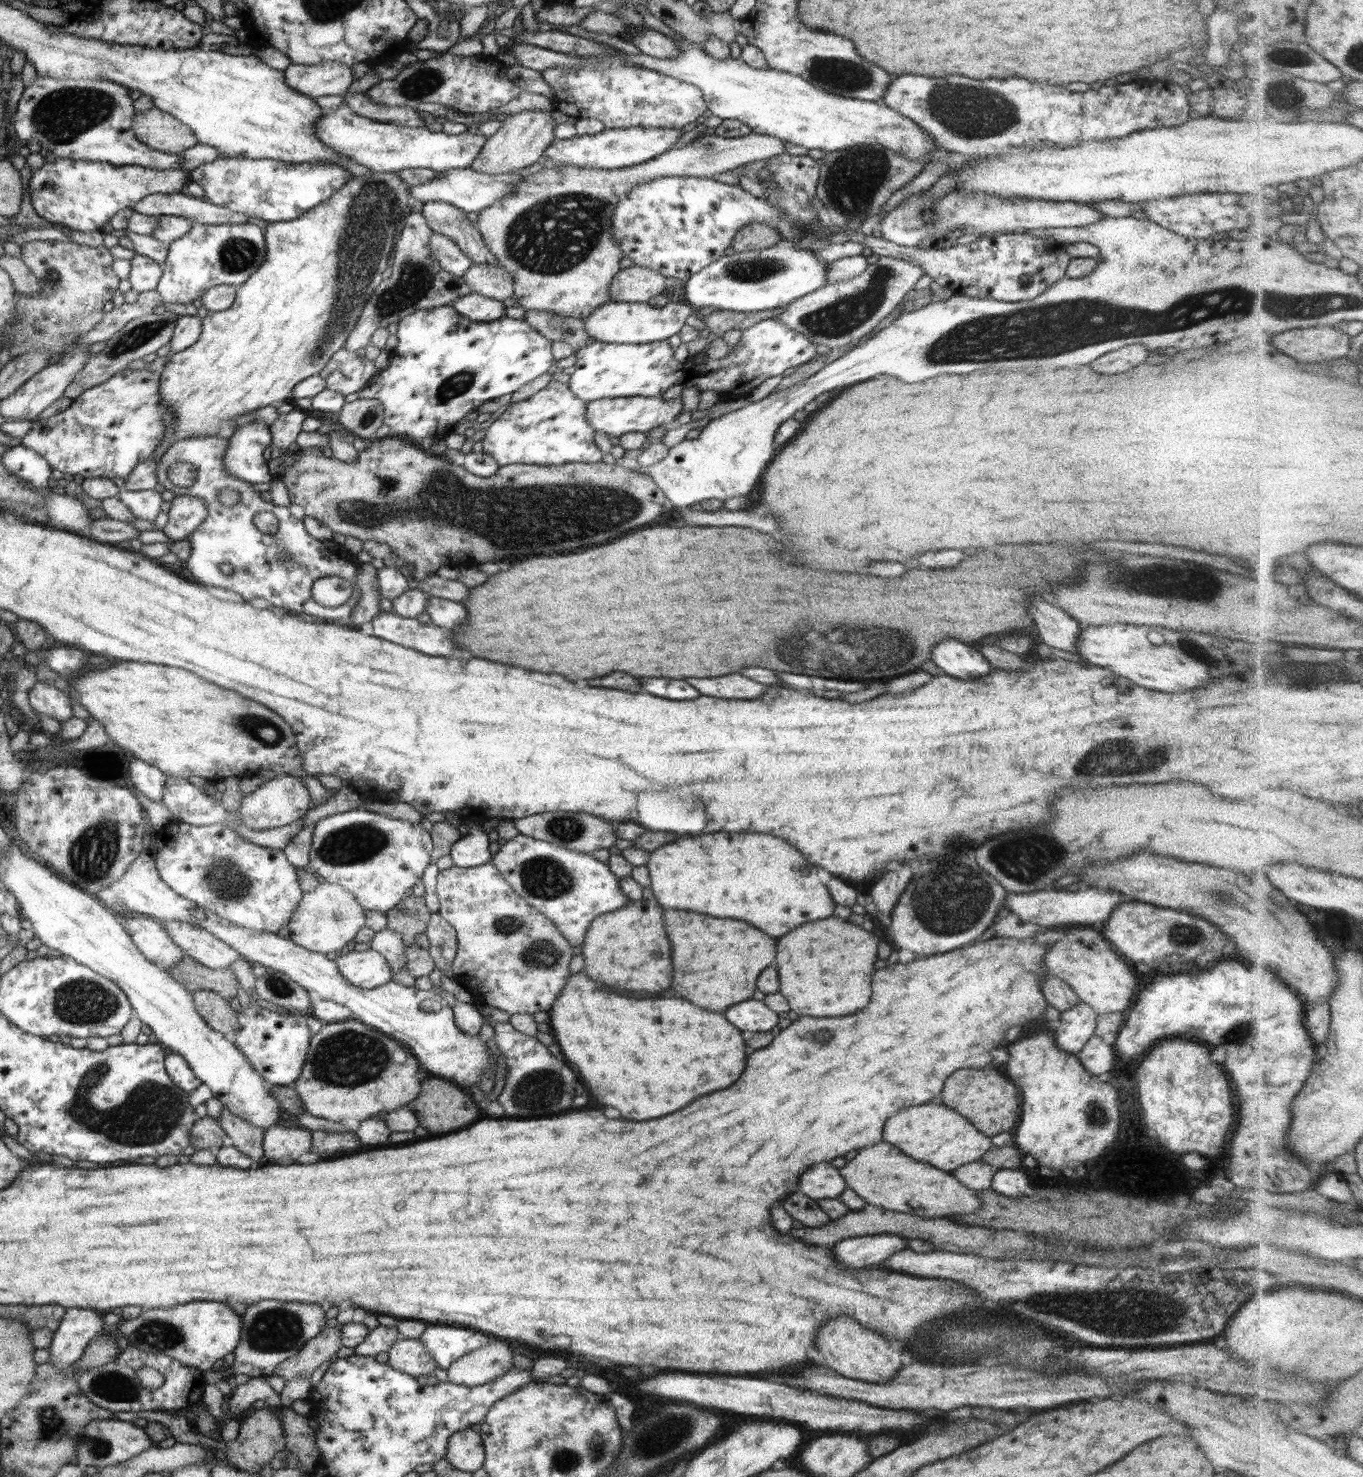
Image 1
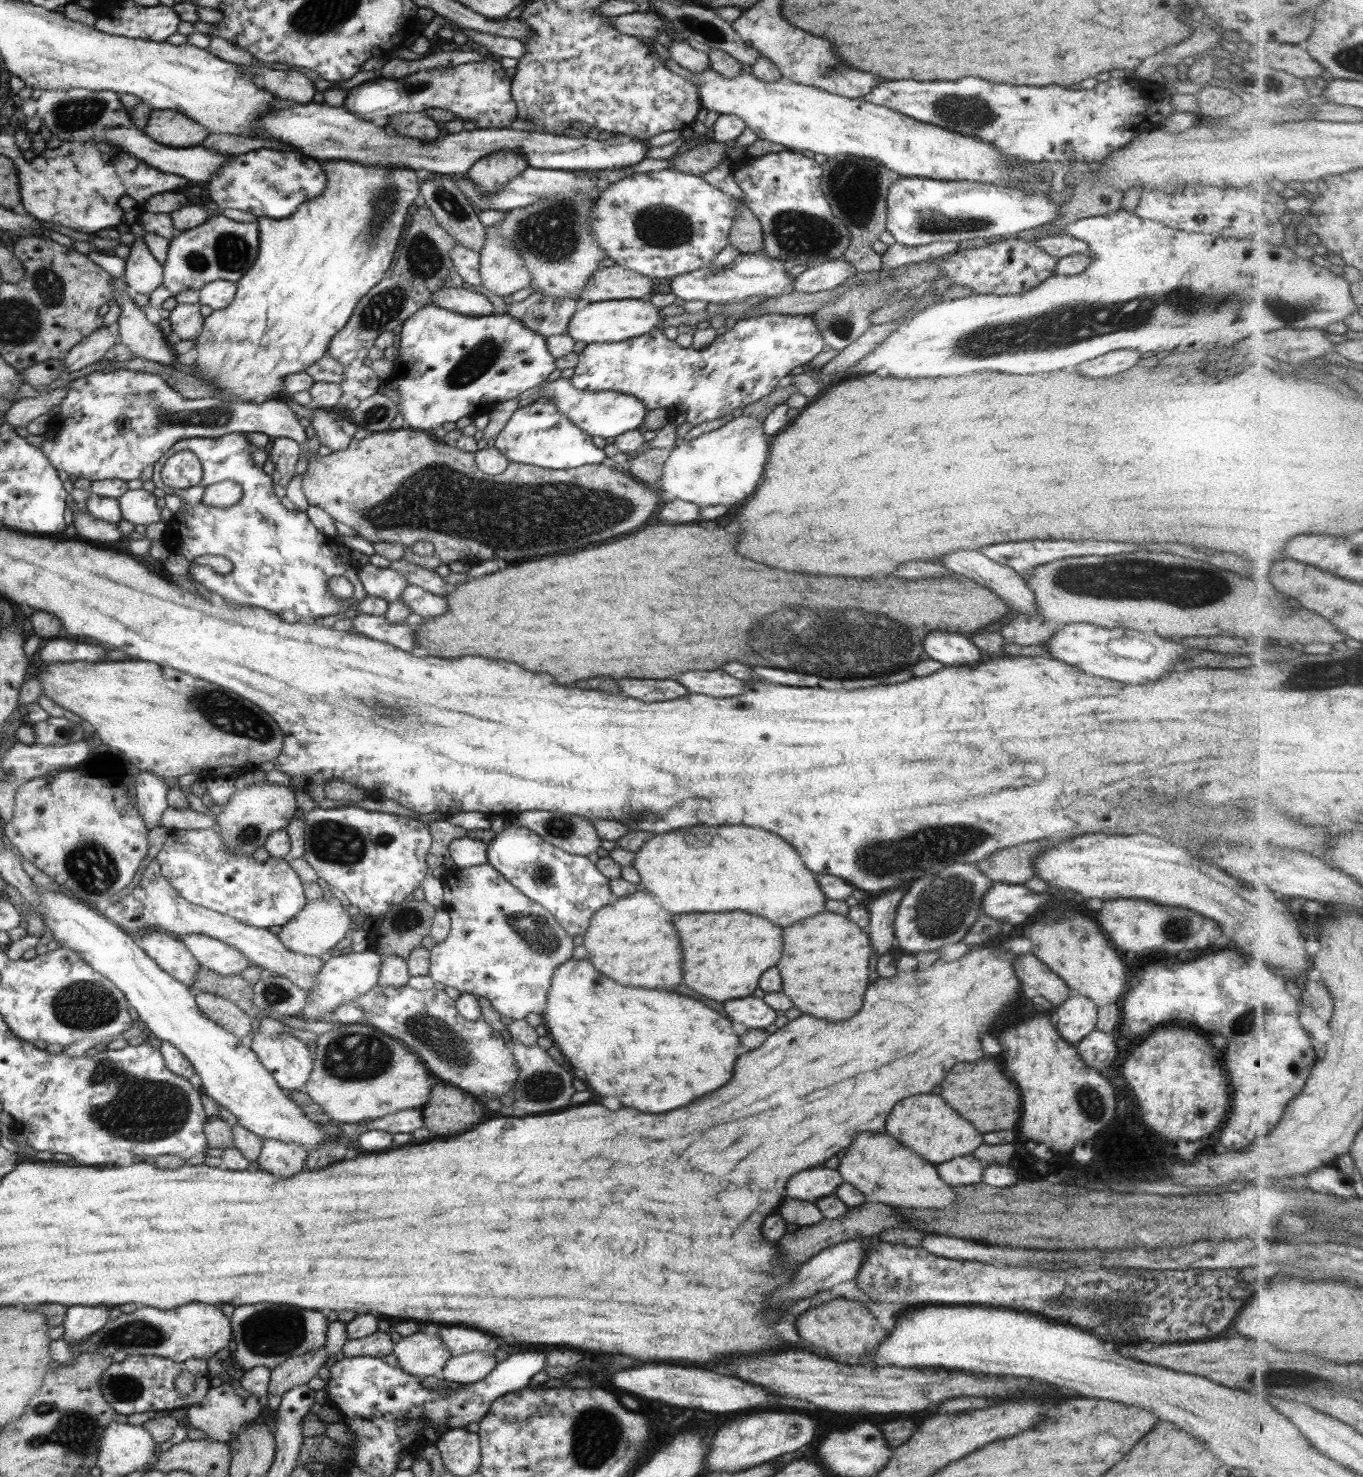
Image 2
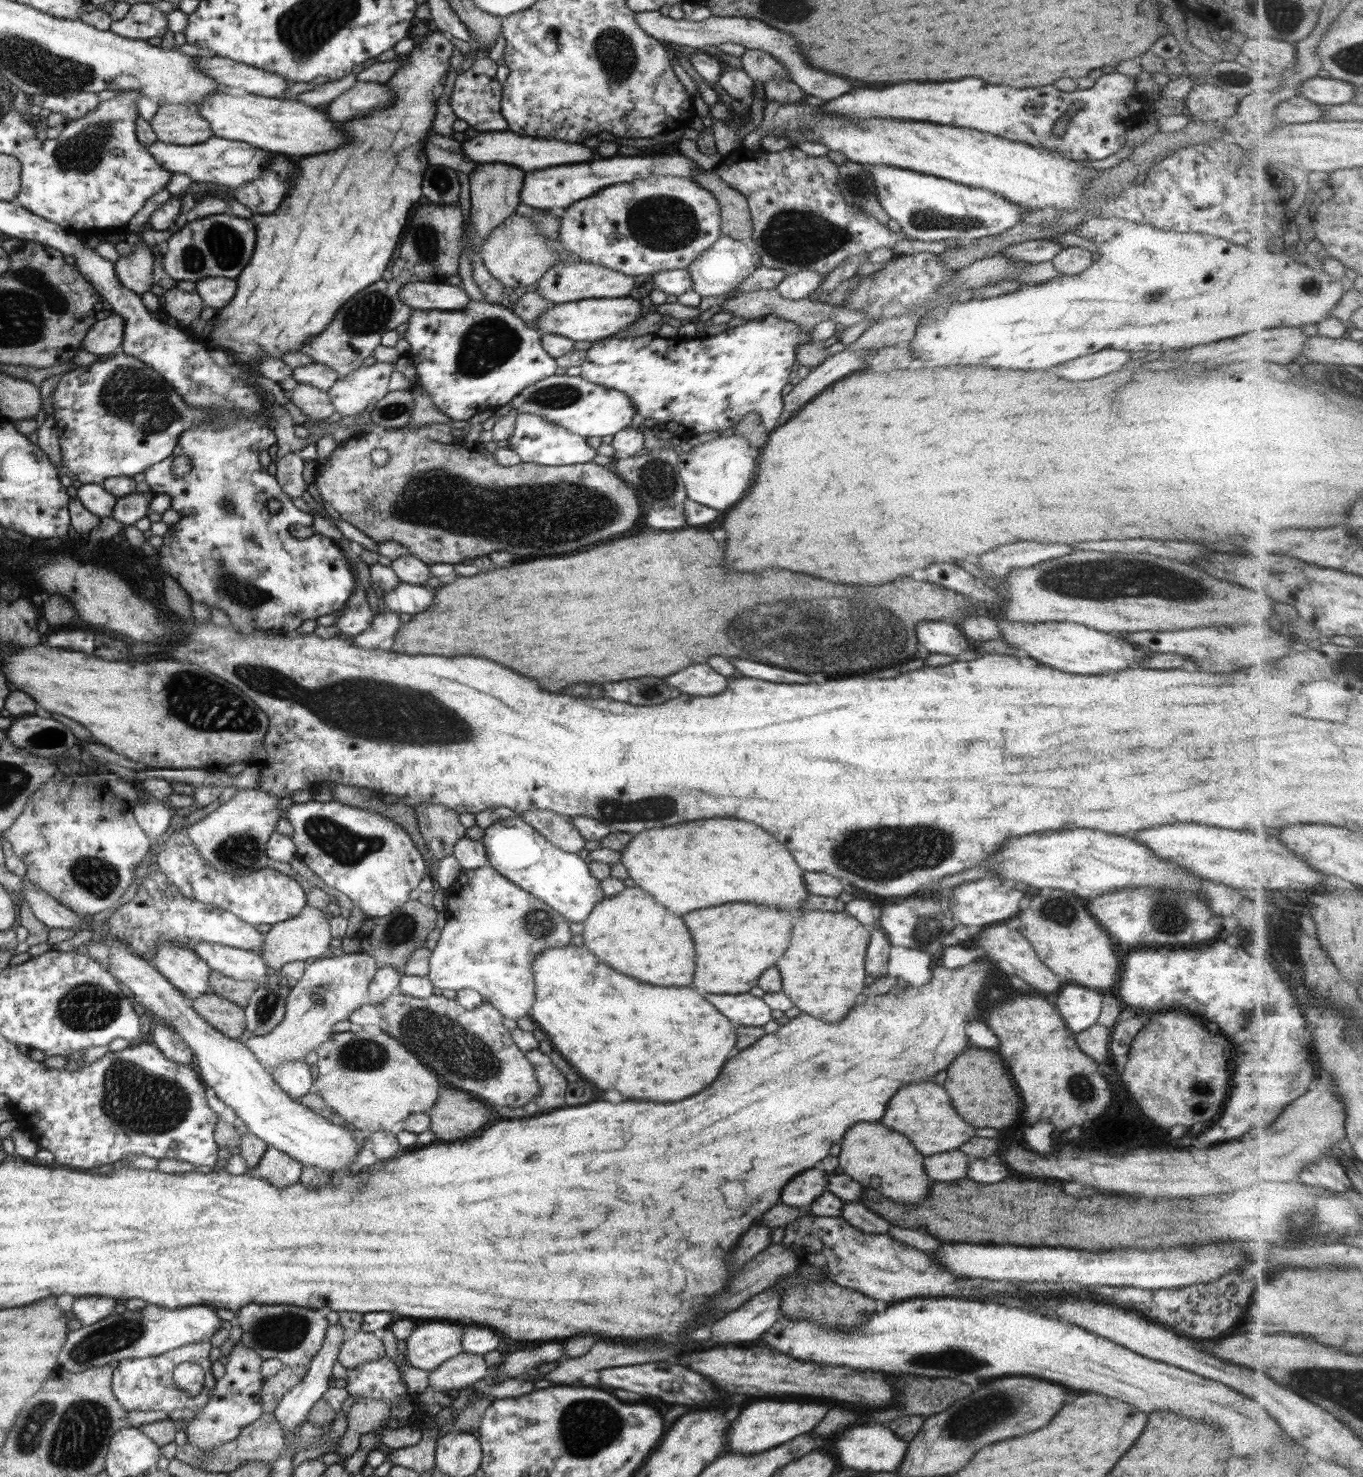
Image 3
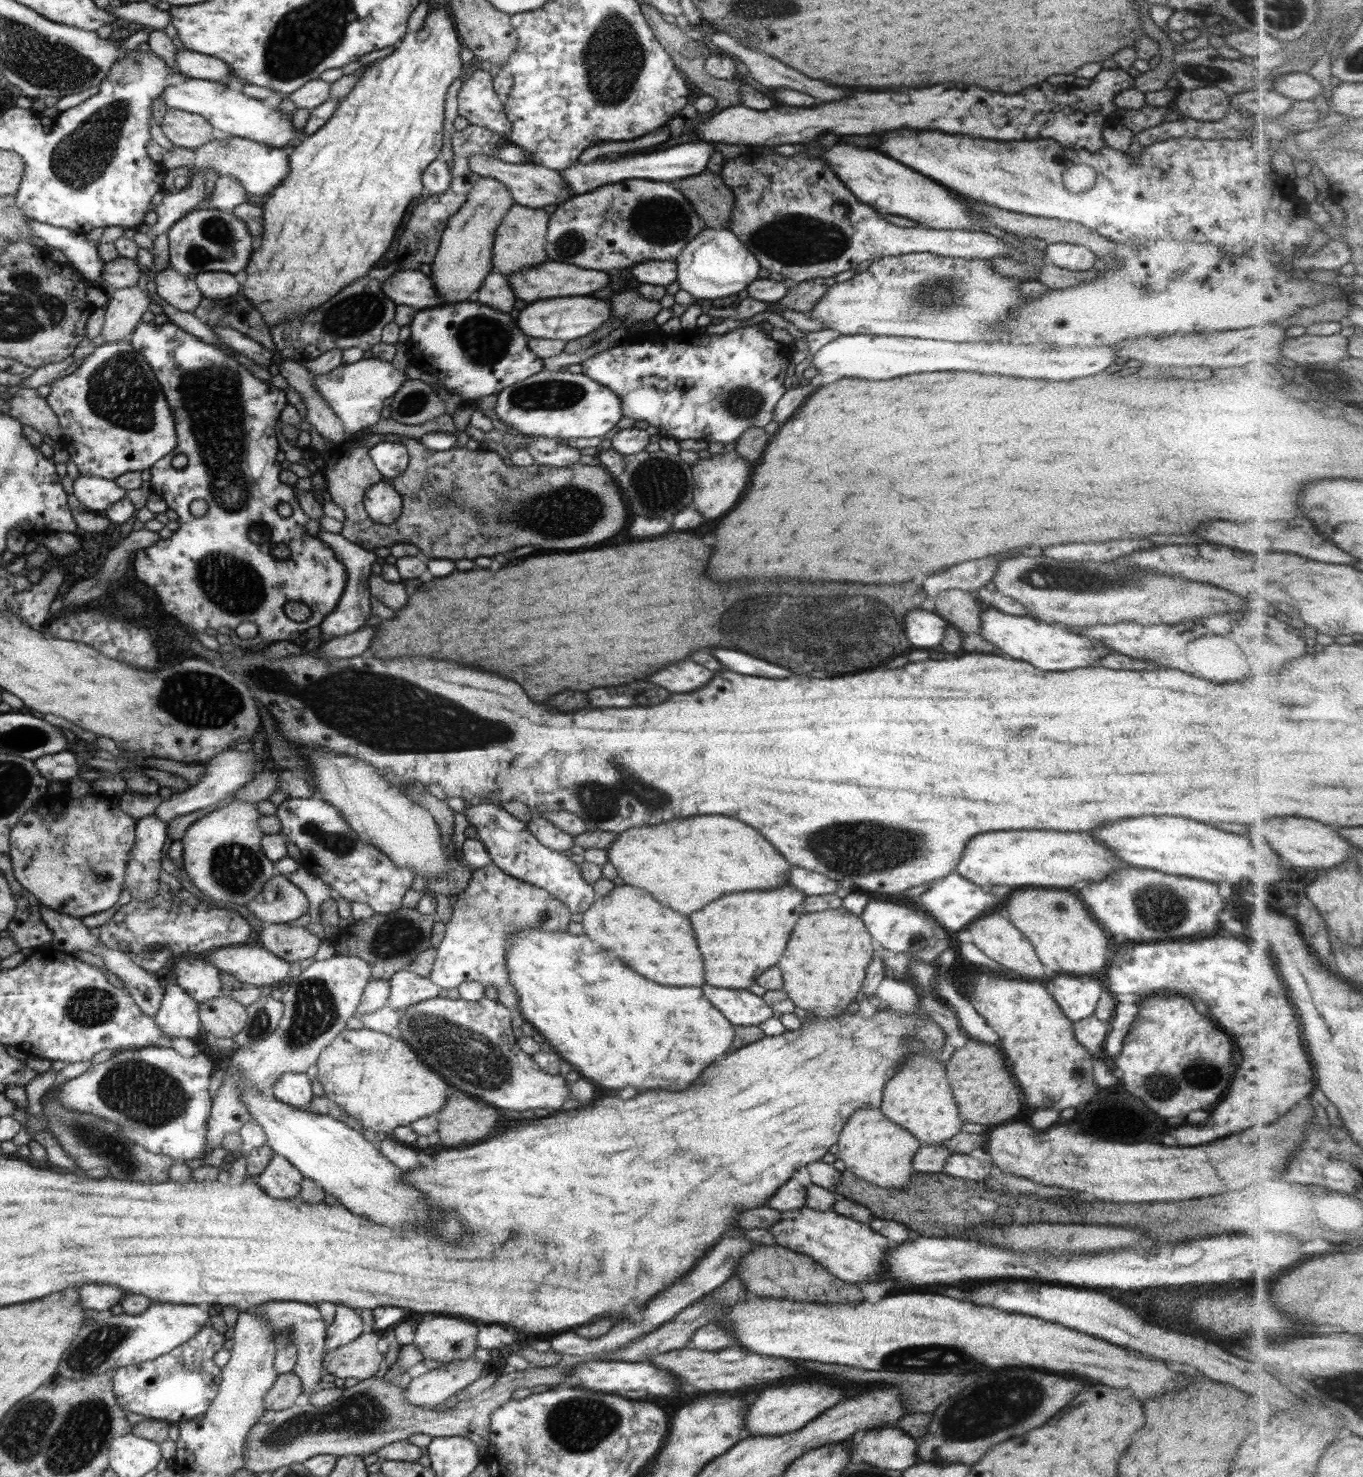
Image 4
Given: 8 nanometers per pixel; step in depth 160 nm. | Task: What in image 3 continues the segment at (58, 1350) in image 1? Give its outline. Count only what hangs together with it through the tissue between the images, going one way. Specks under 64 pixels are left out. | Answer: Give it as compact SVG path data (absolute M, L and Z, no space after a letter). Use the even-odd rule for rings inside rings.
M82 1296L76 1298L71 1312L73 1317L78 1319L83 1326L92 1326L102 1319L106 1319L115 1312L117 1305L114 1298L104 1298L104 1296Z

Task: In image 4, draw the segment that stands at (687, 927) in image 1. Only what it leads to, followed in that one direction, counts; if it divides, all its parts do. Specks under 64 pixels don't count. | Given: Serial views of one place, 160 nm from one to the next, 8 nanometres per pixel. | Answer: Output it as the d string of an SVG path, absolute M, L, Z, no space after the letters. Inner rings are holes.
M788 885L776 890L732 892L690 914L688 918L704 958L706 982L729 989L748 989L756 983L766 968L780 960L796 918L804 914L804 900L806 895L801 890Z

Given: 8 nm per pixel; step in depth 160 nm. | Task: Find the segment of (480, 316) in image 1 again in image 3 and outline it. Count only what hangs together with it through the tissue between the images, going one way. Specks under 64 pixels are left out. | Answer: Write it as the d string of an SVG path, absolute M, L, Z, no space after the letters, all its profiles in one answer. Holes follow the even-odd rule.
M447 282L408 283L401 288L399 297L414 310L458 310L471 301L461 285L450 285Z

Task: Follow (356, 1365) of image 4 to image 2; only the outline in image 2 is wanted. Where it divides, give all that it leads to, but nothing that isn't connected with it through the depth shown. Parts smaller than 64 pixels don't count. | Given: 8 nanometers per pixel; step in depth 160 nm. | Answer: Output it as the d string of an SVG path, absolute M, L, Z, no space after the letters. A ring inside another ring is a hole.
M391 1332L376 1333L366 1338L348 1340L343 1347L341 1356L345 1358L355 1358L355 1356L373 1356L384 1358L388 1354L393 1354L395 1344L392 1342Z

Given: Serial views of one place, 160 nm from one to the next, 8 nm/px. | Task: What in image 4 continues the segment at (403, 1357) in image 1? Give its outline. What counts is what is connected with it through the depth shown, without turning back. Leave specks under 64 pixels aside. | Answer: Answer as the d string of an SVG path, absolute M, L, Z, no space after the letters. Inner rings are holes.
M430 1316L430 1320L424 1318L424 1322L420 1324L415 1322L412 1343L422 1352L423 1358L450 1364L452 1360L464 1361L473 1356L477 1348L476 1335L478 1335L478 1326L468 1320L450 1318L450 1316Z

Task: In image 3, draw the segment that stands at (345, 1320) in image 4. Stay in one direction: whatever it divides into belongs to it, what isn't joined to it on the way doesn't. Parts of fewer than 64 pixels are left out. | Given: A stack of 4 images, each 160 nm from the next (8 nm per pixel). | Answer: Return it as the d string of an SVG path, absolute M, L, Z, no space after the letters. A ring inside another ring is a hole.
M336 1324L332 1328L328 1328L327 1339L324 1340L324 1346L320 1348L319 1353L310 1362L308 1375L301 1383L292 1388L291 1391L287 1391L287 1394L283 1396L283 1400L279 1403L279 1406L273 1411L276 1420L278 1420L283 1431L286 1432L288 1440L294 1436L297 1426L303 1423L309 1415L310 1409L315 1402L318 1402L322 1398L322 1394L328 1390L330 1382L328 1380L333 1376L332 1369L334 1363L338 1360L338 1353L341 1350L342 1343L344 1343L344 1333L346 1330L344 1326Z

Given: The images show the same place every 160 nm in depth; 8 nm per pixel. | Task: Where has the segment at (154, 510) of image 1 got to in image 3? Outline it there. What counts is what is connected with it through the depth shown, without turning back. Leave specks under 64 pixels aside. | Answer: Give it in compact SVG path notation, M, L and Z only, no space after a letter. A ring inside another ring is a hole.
M134 492L116 499L111 517L126 525L134 525L140 518L149 515L150 500L155 497L155 493Z

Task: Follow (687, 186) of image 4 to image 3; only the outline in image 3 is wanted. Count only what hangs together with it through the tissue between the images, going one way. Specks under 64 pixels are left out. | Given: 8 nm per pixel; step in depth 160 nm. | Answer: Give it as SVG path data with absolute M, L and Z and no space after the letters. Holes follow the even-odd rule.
M714 170L692 174L690 177L717 200L721 234L750 243L753 224L746 197L724 182Z

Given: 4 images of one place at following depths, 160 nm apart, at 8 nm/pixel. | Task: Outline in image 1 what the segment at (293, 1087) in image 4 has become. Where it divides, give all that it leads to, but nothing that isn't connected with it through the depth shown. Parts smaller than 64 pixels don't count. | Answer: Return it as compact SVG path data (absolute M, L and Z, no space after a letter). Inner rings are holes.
M250 1001L249 1007L242 1007L238 1011L242 1011L237 1012L241 1030L236 1031L231 1040L248 1056L248 1060L268 1083L292 1087L301 1078L311 1048L312 1034L306 1024L308 1014L294 1010L294 1015L282 1015L260 1007L254 1001Z

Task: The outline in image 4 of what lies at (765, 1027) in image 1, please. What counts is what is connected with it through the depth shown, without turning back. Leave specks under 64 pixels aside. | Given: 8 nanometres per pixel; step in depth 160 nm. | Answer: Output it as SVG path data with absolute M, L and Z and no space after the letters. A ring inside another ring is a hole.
M710 984L702 986L708 1000L735 1026L759 1026L772 1018L773 1010L748 989L716 988Z

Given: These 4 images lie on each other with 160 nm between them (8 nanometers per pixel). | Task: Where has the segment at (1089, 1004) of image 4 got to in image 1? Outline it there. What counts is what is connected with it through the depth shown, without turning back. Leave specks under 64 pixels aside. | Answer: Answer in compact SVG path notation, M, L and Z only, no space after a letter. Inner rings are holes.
M1080 1001L1061 1011L1059 1020L1052 1023L1049 1031L1061 1049L1076 1055L1095 1034L1097 1015L1088 1003Z

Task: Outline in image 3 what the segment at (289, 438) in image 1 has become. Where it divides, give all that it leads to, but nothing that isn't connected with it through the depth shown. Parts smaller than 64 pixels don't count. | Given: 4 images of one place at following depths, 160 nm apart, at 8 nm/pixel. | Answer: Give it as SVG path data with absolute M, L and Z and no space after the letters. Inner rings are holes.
M300 450L278 457L275 463L277 465L276 477L279 478L279 484L284 492L292 498L301 498L306 492L306 482L303 478L305 460L300 456Z

